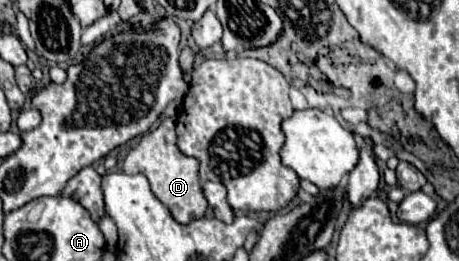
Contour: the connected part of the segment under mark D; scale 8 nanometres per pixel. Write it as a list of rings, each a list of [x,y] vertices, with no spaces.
[[[171,118],[163,120],[155,130],[145,134],[141,138],[141,144],[133,148],[125,162],[123,162],[125,174],[145,174],[153,194],[169,208],[171,216],[179,224],[189,224],[195,218],[201,218],[207,210],[205,196],[201,192],[201,182],[197,176],[197,160],[181,156],[177,148],[177,136],[175,136],[175,122]]]

